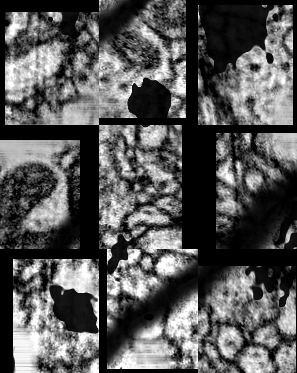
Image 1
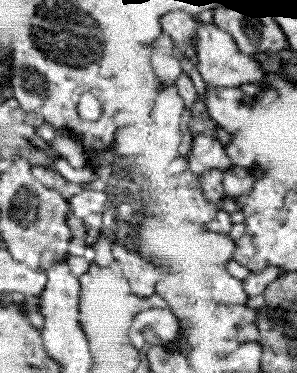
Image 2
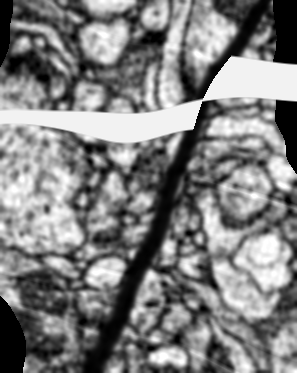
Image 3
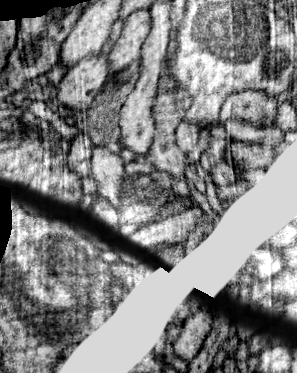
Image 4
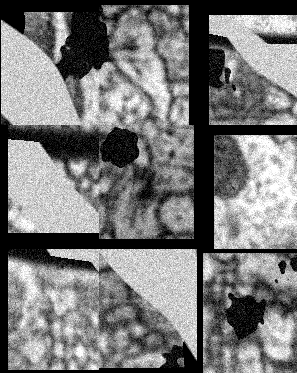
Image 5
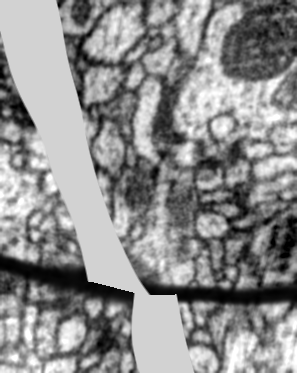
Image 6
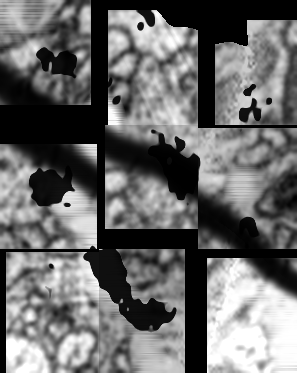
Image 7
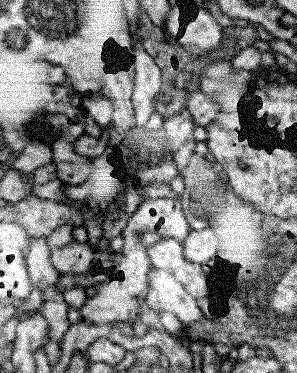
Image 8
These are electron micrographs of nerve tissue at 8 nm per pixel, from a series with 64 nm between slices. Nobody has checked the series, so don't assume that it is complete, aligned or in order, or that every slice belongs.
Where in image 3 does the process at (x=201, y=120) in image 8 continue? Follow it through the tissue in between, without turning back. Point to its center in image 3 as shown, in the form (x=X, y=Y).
(x=88, y=99)

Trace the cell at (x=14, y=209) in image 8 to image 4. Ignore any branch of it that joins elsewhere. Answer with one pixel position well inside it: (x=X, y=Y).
(x=296, y=284)

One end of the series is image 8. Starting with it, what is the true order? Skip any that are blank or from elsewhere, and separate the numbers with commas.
8, 4, 3, 6, 2, 5, 7, 1

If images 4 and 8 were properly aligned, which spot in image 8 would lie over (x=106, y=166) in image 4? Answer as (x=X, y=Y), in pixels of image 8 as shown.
(x=184, y=122)

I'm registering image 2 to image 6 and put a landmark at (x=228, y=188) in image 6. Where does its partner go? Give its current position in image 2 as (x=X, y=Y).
(x=82, y=166)

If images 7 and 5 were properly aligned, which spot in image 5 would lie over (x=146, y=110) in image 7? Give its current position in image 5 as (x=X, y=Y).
(x=290, y=186)

